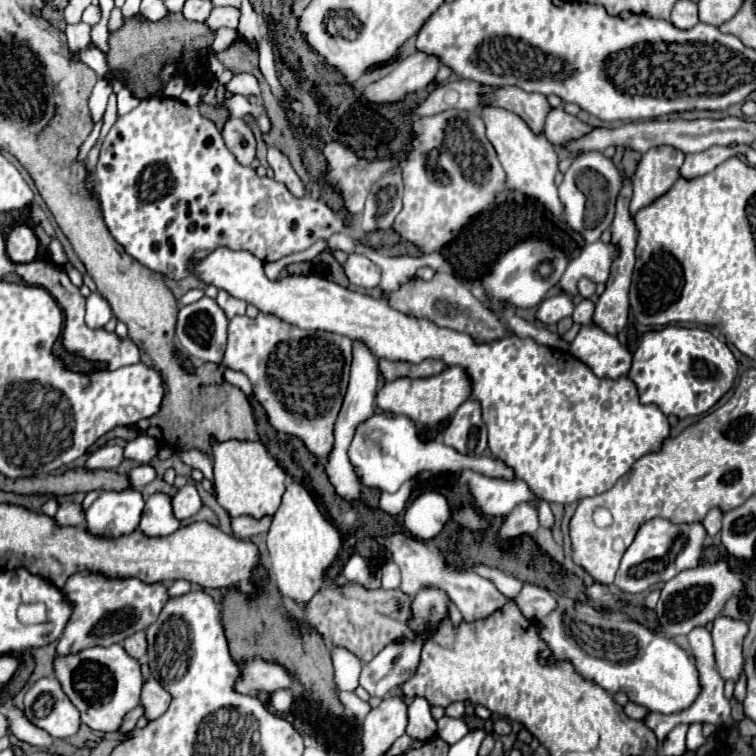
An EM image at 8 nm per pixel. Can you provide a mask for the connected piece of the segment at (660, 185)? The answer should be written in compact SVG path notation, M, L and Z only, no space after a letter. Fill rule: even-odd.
M669 145L653 147L641 157L635 175L631 177L631 215L635 215L641 207L653 203L657 197L661 197L679 179L679 169L683 161L685 153Z

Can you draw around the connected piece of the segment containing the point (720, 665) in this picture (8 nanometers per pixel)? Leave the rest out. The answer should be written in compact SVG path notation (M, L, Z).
M719 615L713 621L711 637L713 637L713 647L715 647L715 663L719 675L727 679L739 679L739 673L743 669L743 639L747 635L747 623L731 617Z

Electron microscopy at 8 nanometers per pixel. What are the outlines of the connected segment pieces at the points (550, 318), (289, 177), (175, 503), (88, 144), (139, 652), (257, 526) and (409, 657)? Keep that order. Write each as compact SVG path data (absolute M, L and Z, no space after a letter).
M559 293L555 297L549 297L541 303L539 311L537 311L537 319L551 325L551 323L557 323L561 321L563 317L569 317L573 313L573 299L569 293Z
M271 147L269 153L267 153L267 161L269 161L271 169L275 171L275 179L277 179L277 181L285 183L295 197L303 197L303 195L305 195L305 189L303 189L301 179L299 179L297 173L293 171L289 159L287 159L279 149Z
M187 483L183 487L177 487L177 493L171 497L171 507L173 507L173 515L175 519L183 521L191 515L195 515L201 509L201 497L197 493L197 487Z
M102 120L95 123L93 127L93 131L90 133L89 137L87 137L87 139L84 141L83 145L81 145L80 150L79 150L79 155L77 157L79 161L84 161L86 159L89 151L98 141L102 124L103 124Z
M137 631L135 635L127 637L123 643L123 649L133 657L133 659L143 659L145 651L147 651L147 641L145 641L145 631Z
M233 517L231 519L231 531L239 539L251 539L253 535L261 531L267 531L269 525L271 525L271 517L263 517L261 521L253 517Z
M421 641L417 643L391 643L371 663L363 665L359 685L371 697L385 697L393 687L405 683L419 663Z

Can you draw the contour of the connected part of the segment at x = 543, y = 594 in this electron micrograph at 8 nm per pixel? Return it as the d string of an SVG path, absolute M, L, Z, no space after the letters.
M525 583L521 593L513 597L513 601L519 605L519 609L527 619L535 619L535 621L545 619L545 615L549 615L557 607L555 597L547 589L529 583Z

